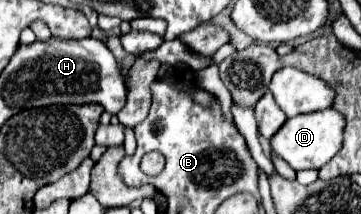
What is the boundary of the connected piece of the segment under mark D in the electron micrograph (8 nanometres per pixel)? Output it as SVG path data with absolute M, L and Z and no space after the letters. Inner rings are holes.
M327 108L311 114L299 114L289 118L281 126L281 130L271 138L271 150L277 152L283 160L287 160L293 170L303 170L303 168L319 170L341 150L343 128L345 128L345 118L335 108Z

